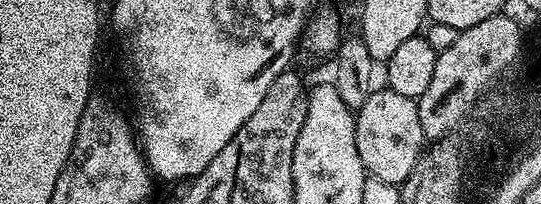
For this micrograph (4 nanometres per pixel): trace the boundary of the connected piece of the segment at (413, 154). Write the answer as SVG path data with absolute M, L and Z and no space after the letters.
M389 88L375 89L356 112L356 152L367 175L400 187L410 175L418 159L423 157L424 137L421 130L417 101Z

